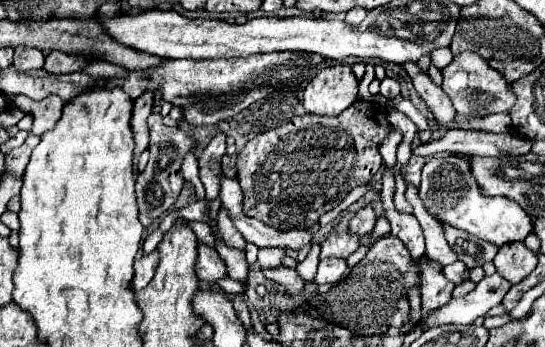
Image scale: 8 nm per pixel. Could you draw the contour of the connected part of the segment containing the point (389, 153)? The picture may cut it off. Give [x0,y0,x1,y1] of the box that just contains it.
[379,127,403,169]

